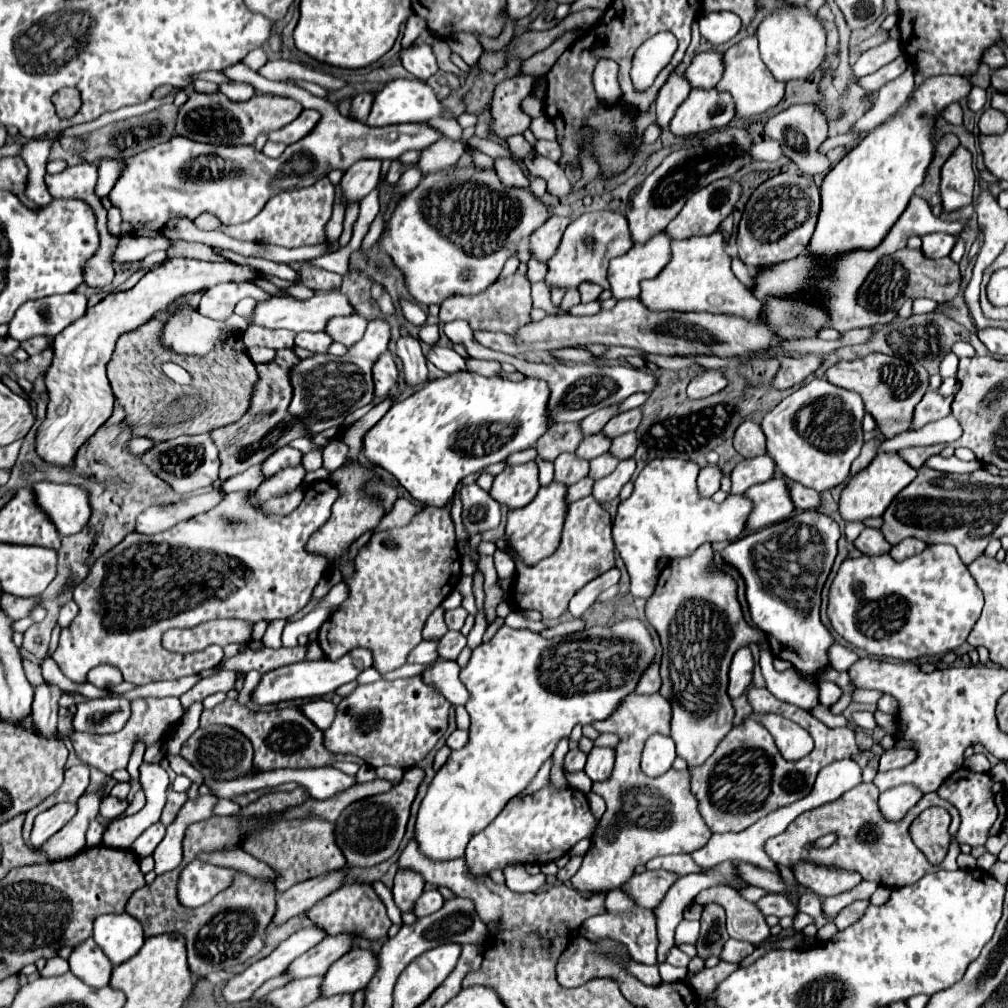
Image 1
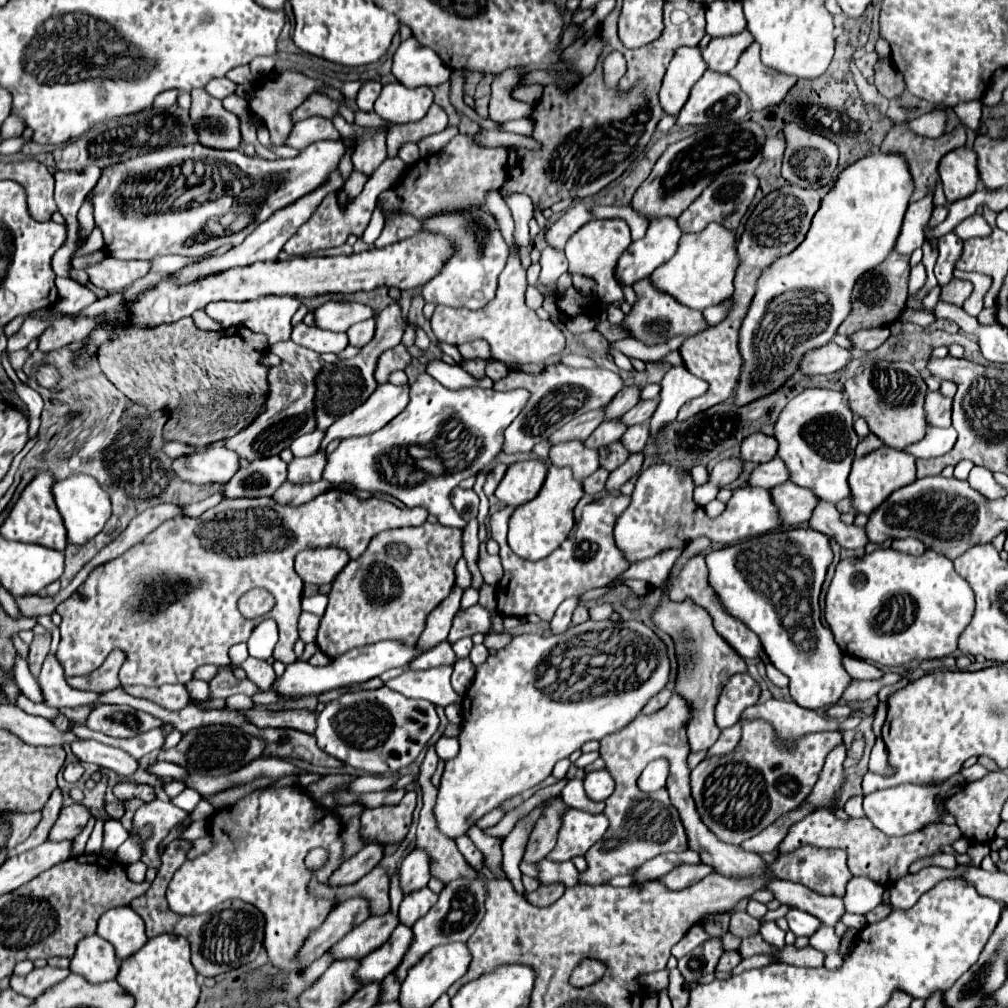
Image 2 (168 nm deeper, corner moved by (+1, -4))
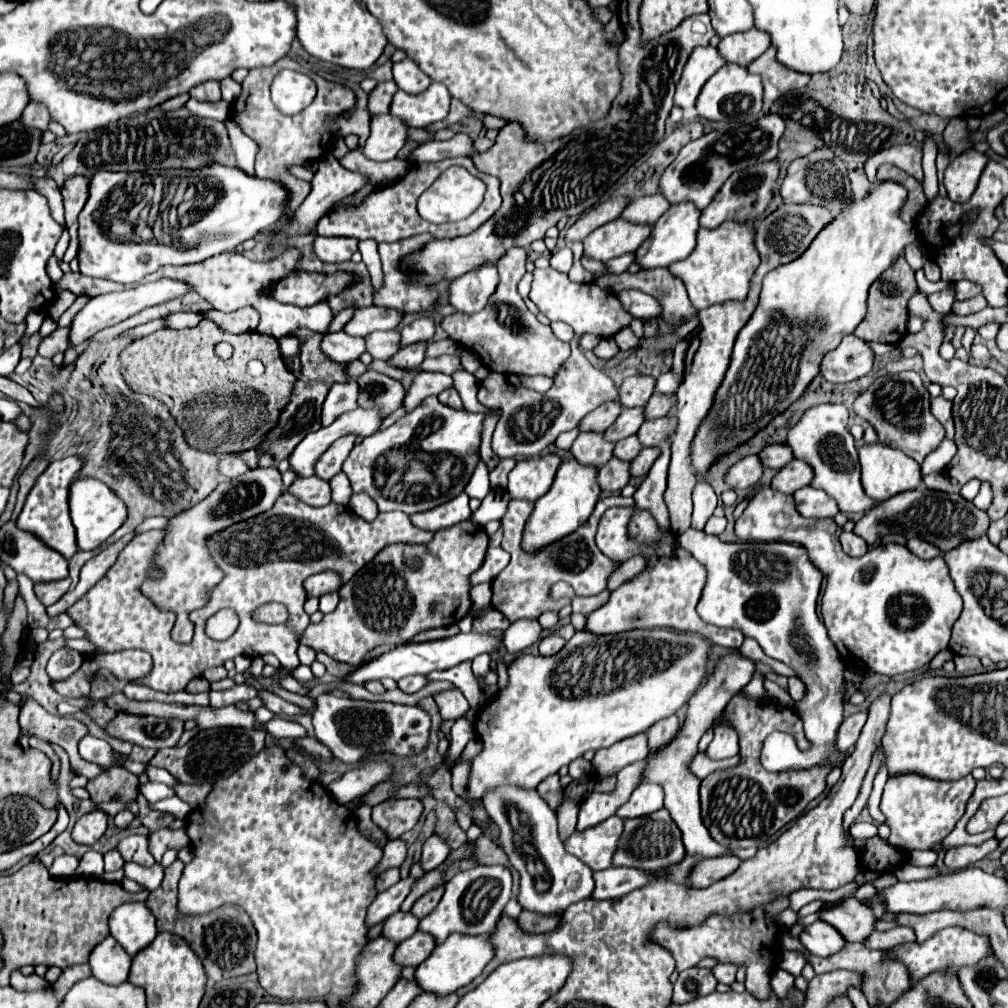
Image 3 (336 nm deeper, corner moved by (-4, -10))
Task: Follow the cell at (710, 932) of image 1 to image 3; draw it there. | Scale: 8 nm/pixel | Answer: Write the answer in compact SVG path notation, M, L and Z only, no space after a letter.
M687 968L679 972L677 982L673 984L673 1002L675 1004L685 1004L693 1000L695 996L703 996L707 992L713 992L717 986L715 976L711 976L709 968Z

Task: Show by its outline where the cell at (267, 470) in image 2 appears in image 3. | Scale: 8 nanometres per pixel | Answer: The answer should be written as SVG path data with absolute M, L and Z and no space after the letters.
M277 466L255 468L243 476L221 482L201 504L195 504L187 512L173 516L167 526L167 536L155 558L165 574L159 580L147 580L147 584L143 584L143 592L151 596L159 608L173 610L177 614L189 614L191 610L201 608L207 602L209 590L223 578L223 572L219 572L205 548L205 538L239 520L267 512L283 490L285 488Z

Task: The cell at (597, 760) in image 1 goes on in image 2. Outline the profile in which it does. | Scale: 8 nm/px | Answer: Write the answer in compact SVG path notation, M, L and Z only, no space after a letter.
M596 770L586 774L584 778L586 796L594 802L604 802L614 792L614 778L608 770Z

